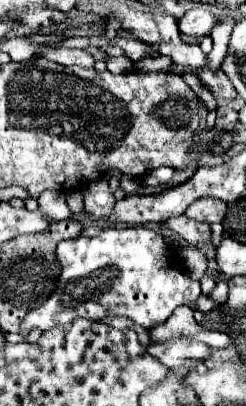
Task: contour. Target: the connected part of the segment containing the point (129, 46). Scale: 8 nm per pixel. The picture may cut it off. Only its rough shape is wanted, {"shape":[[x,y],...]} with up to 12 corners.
{"shape":[[126,38],[108,40],[120,44],[132,62],[150,54],[150,48],[138,40]]}

